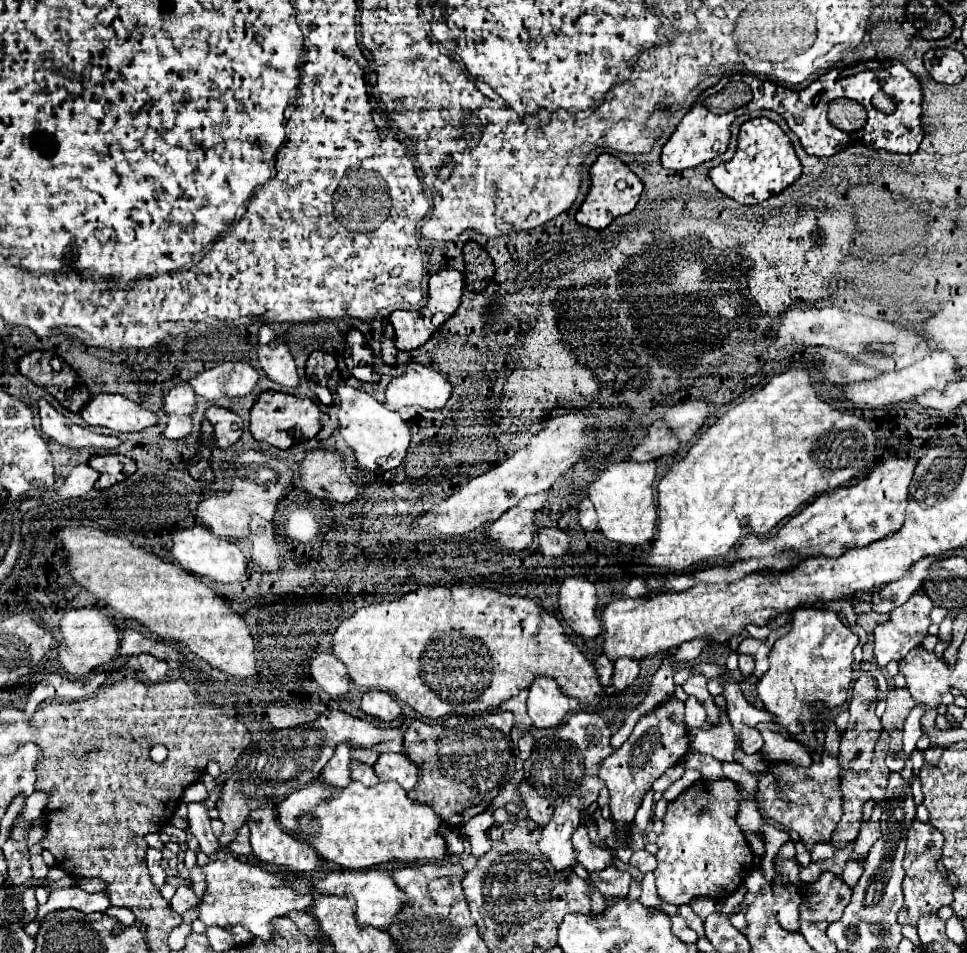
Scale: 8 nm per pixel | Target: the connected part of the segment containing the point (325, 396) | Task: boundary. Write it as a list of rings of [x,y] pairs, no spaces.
[[[316,382],[311,383],[311,388],[320,403],[324,405],[331,405],[333,402],[331,392],[326,386],[321,386]]]

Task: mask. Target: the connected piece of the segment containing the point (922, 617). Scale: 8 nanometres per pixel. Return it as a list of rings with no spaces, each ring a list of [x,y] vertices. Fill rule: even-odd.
[[[916,590],[904,606],[892,610],[890,622],[874,630],[874,642],[876,642],[874,652],[876,652],[878,668],[886,668],[886,664],[892,660],[902,660],[912,648],[916,648],[924,640],[924,636],[928,634],[928,626],[930,626],[930,612],[932,612],[932,600],[928,598],[924,590]]]

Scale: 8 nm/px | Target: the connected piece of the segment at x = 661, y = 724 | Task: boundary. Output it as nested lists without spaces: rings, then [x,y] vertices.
[[[668,696],[652,712],[646,712],[634,726],[628,740],[618,748],[618,752],[610,754],[602,762],[598,776],[610,788],[610,810],[620,830],[628,832],[628,826],[634,820],[642,796],[652,788],[652,782],[660,778],[668,768],[676,766],[688,754],[688,750],[690,734],[684,724],[684,702],[674,696]]]

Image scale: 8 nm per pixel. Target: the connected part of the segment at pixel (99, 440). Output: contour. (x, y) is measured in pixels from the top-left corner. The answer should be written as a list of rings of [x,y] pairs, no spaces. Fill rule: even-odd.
[[[44,398],[38,400],[38,410],[40,410],[40,426],[46,436],[56,440],[58,444],[64,444],[68,448],[116,448],[122,444],[120,438],[116,436],[102,436],[94,434],[88,428],[82,428],[68,418],[64,418],[58,410],[54,410]]]

